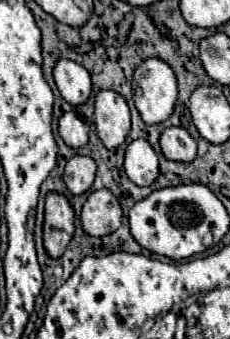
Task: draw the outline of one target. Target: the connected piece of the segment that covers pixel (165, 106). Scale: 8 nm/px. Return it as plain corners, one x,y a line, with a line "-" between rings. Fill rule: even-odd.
148,58
134,70
132,100
148,126
168,120
174,112
176,98
176,76
166,62

